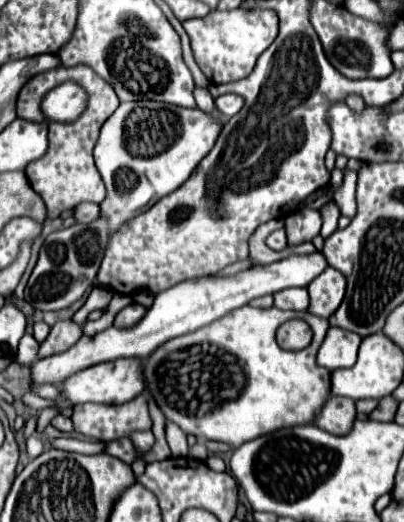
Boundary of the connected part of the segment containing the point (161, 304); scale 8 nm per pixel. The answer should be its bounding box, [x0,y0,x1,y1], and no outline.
[31,251,329,385]

